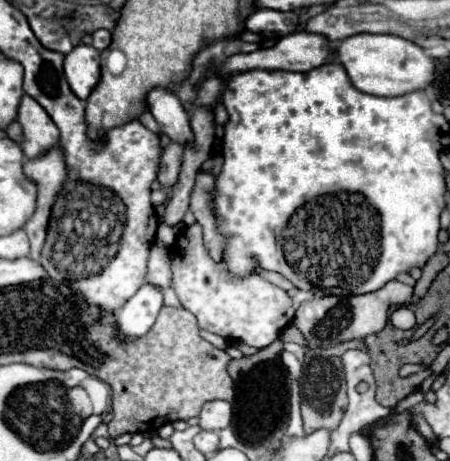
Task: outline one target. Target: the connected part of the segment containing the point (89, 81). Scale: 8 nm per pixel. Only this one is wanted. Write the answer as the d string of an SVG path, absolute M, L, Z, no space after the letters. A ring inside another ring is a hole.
M77 45L69 55L65 55L65 77L71 91L79 99L87 99L95 85L99 83L99 51L93 45Z

